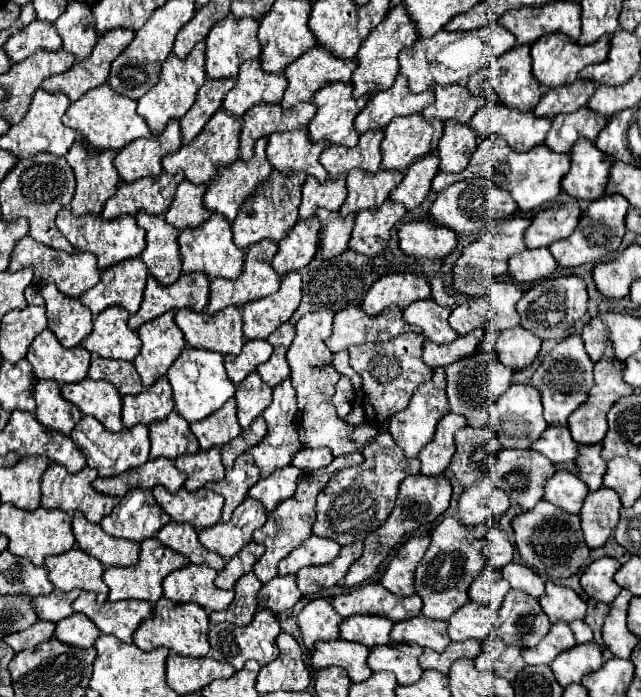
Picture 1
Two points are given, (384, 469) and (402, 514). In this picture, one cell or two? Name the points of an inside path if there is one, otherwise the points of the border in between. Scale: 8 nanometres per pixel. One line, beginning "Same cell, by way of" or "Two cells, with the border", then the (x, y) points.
Two cells, with the border (363, 542), (365, 537), (371, 531), (383, 525), (393, 512), (396, 498), (399, 494), (399, 485), (407, 477), (420, 474)

